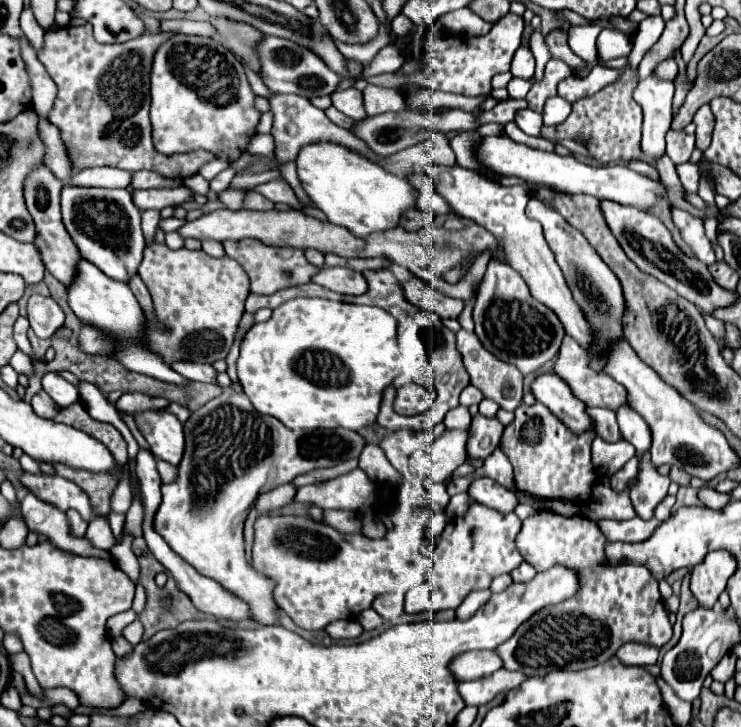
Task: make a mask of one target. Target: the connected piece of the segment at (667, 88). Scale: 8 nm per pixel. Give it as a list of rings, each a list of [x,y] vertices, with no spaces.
[[[654,73],[640,81],[634,91],[634,101],[644,111],[642,151],[654,157],[654,161],[666,153],[664,137],[672,123],[672,97],[674,81],[658,79]]]

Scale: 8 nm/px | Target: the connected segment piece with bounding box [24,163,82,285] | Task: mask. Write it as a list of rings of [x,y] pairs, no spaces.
[[[36,165],[32,169],[32,173],[28,173],[26,181],[24,181],[24,199],[26,199],[26,207],[34,219],[36,225],[36,239],[34,245],[40,247],[40,257],[44,261],[44,267],[64,285],[70,285],[74,275],[76,275],[76,263],[82,259],[76,245],[72,243],[72,239],[68,237],[62,219],[60,219],[60,189],[62,189],[62,181],[56,179],[52,175],[52,171],[46,165]]]

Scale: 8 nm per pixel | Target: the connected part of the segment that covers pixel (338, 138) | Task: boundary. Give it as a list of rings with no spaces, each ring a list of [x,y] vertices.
[[[270,93],[268,97],[270,101],[270,107],[272,107],[272,113],[274,113],[274,127],[272,127],[272,137],[276,141],[276,159],[280,163],[284,161],[294,161],[300,147],[308,145],[308,143],[314,143],[314,141],[332,141],[332,143],[340,143],[340,145],[346,145],[350,149],[356,149],[358,153],[370,157],[372,161],[378,161],[378,157],[372,153],[372,149],[360,141],[352,131],[348,129],[342,129],[338,125],[334,125],[322,109],[314,107],[308,99],[300,97],[300,95],[280,95],[280,93]]]

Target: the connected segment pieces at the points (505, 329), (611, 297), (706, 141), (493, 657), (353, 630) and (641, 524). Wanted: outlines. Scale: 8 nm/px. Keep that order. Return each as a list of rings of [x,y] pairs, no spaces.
[[[500,261],[488,263],[474,301],[474,323],[474,333],[480,337],[482,345],[498,359],[516,365],[522,375],[536,373],[544,363],[552,361],[566,335],[556,313],[530,295],[528,285],[516,269]]]
[[[530,199],[526,205],[526,213],[530,219],[538,221],[544,229],[544,239],[550,245],[552,253],[556,255],[556,261],[566,277],[566,283],[576,299],[576,303],[580,303],[582,311],[586,313],[590,325],[596,329],[596,345],[608,347],[610,341],[622,337],[622,315],[624,315],[624,295],[622,295],[622,287],[618,277],[610,271],[610,267],[596,255],[596,251],[588,245],[588,241],[584,239],[584,235],[574,229],[572,225],[568,225],[568,221],[564,221],[564,217],[560,217],[560,213],[556,209],[552,209],[546,201],[542,199]]]
[[[704,105],[696,111],[694,123],[696,123],[696,147],[706,151],[712,139],[712,131],[714,131],[714,115],[712,115],[710,105]]]
[[[468,651],[458,655],[450,669],[454,671],[454,675],[462,681],[472,681],[472,679],[480,679],[486,677],[498,669],[502,669],[502,661],[500,655],[496,651]]]
[[[346,619],[334,621],[334,623],[330,623],[326,627],[326,633],[332,639],[356,639],[356,637],[360,637],[362,631],[364,629],[362,629],[362,625],[358,621],[346,621]]]
[[[634,517],[630,521],[600,519],[600,521],[596,521],[596,525],[600,527],[600,531],[604,533],[604,537],[608,541],[636,543],[636,541],[644,541],[644,537],[648,537],[648,533],[652,533],[652,529],[656,529],[656,525],[660,525],[660,521],[656,517],[652,517],[650,521],[644,521],[640,517]]]

